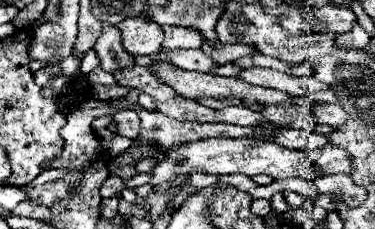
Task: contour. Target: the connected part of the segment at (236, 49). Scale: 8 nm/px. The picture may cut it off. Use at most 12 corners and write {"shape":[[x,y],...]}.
{"shape":[[244,43],[214,47],[202,45],[202,51],[220,65],[240,57],[256,55],[254,47]]}

